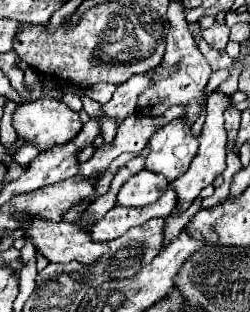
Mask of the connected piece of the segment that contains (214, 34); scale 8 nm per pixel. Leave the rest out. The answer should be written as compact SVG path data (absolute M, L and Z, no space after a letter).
M213 24L209 30L203 32L203 38L207 44L211 44L217 50L225 50L229 42L229 28L225 24Z

